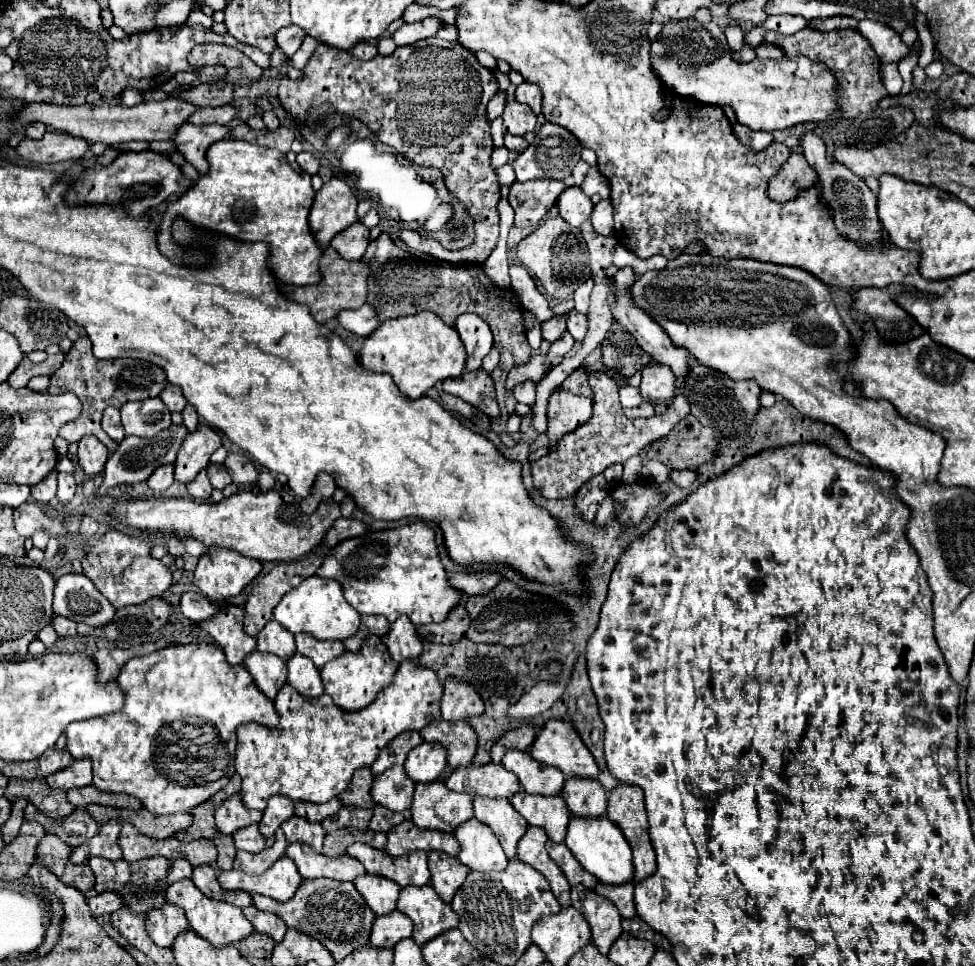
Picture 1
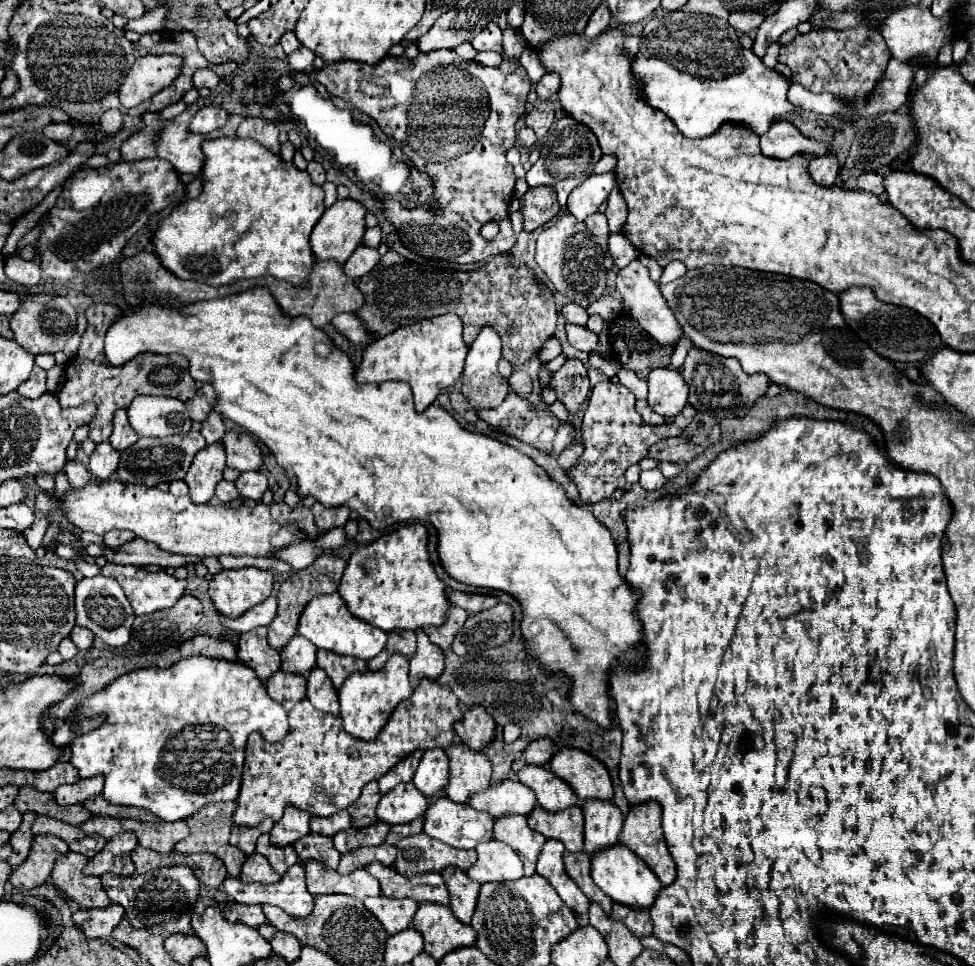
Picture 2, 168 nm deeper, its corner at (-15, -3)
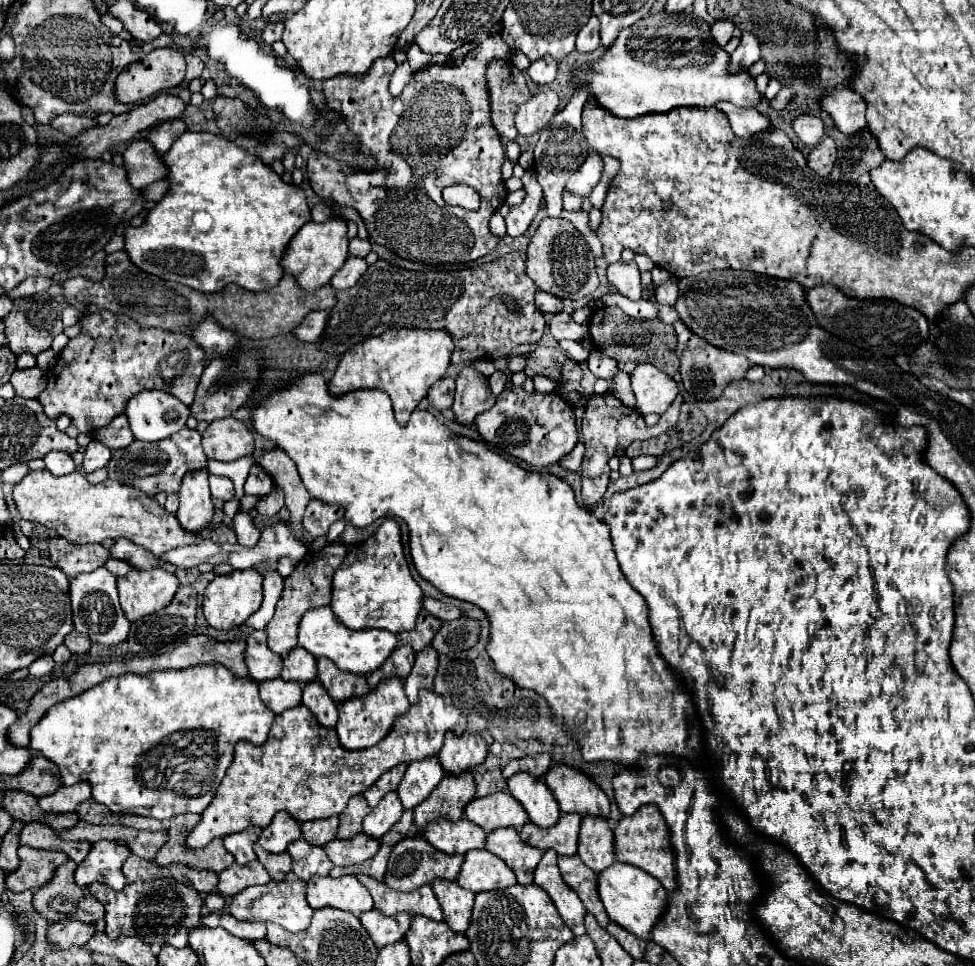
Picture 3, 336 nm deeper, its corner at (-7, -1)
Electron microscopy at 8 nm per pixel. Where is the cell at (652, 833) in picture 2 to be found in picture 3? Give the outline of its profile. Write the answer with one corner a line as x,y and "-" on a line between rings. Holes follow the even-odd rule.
643,805
633,815
623,817
617,825
615,833
615,859
619,863
627,863
643,869
661,881
661,885
671,893
677,889
677,869
675,869
675,849
671,845
671,833
657,805

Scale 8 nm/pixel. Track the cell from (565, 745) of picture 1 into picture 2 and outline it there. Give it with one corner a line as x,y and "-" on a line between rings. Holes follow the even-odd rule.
561,747
549,761
549,769
565,779
579,799
613,799
613,785
607,769
591,755
575,751
573,747

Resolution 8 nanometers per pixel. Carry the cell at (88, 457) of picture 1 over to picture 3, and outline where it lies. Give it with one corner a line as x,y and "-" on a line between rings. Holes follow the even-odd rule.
93,439
93,441
87,445
87,451
85,451
83,471
85,471
85,473
93,473
93,471
105,467
105,465
109,463
109,459
111,459
111,451
109,451
103,443
99,443
99,441

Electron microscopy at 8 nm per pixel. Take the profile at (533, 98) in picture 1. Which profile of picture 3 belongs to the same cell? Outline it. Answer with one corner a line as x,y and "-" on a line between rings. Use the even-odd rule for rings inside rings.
541,57
539,61
533,61
527,69
529,77
537,83
537,85
547,85
555,79
557,75
557,61
553,57

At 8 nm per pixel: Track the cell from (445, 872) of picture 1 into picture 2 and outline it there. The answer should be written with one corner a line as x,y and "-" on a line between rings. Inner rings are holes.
447,867
447,871
441,871
441,875
449,889
451,911
455,913
455,917
461,923
469,923
481,885
475,883
473,879
469,879
469,875
465,871
459,871
459,867

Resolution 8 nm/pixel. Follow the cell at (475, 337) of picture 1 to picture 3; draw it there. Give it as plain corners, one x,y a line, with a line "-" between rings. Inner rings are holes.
465,367
457,375
457,389
453,401
453,413
457,423
471,425
473,419
495,405
493,393
487,389
487,377
477,373
473,367

